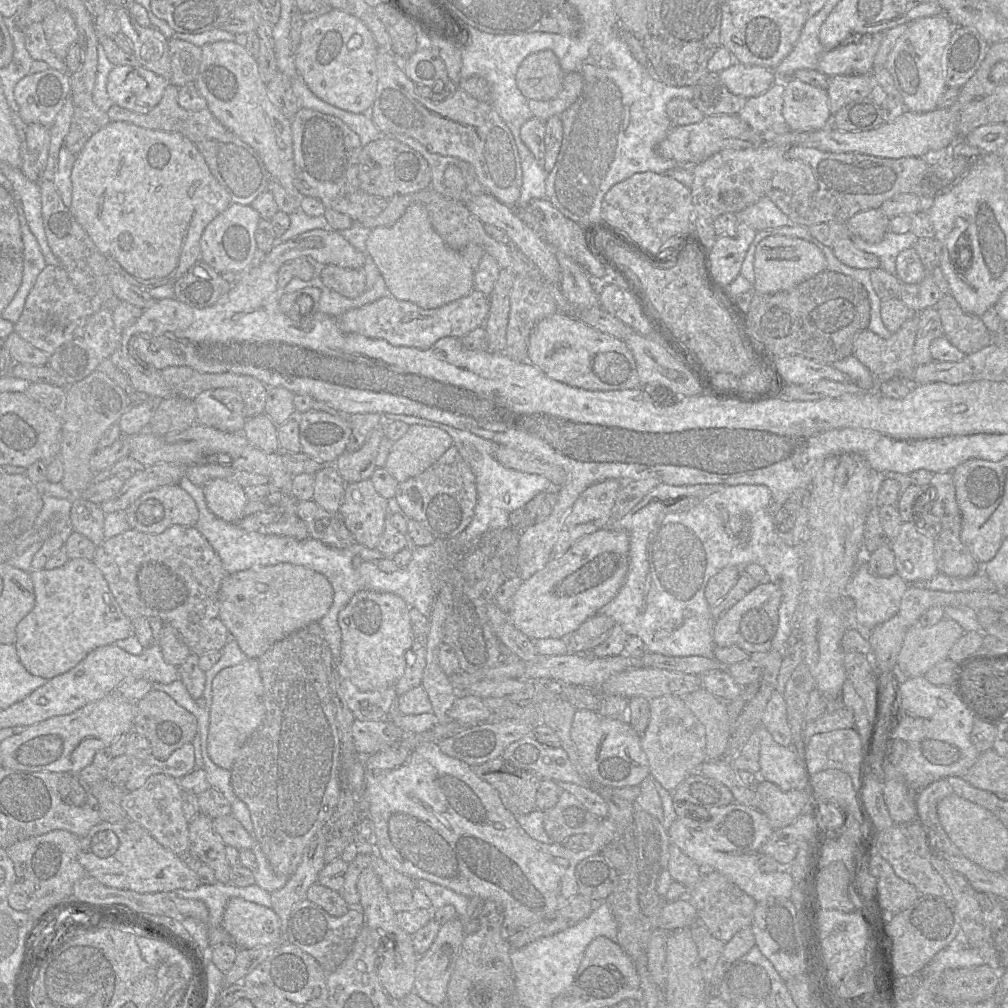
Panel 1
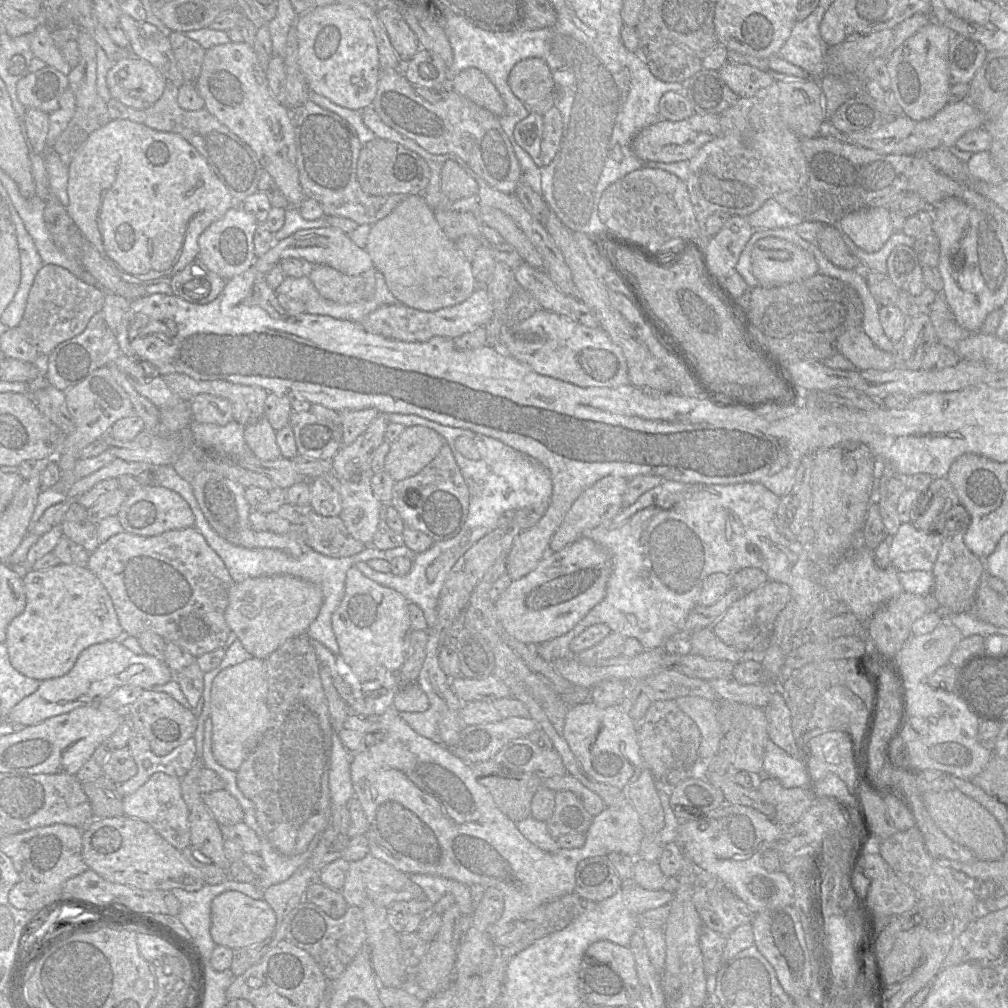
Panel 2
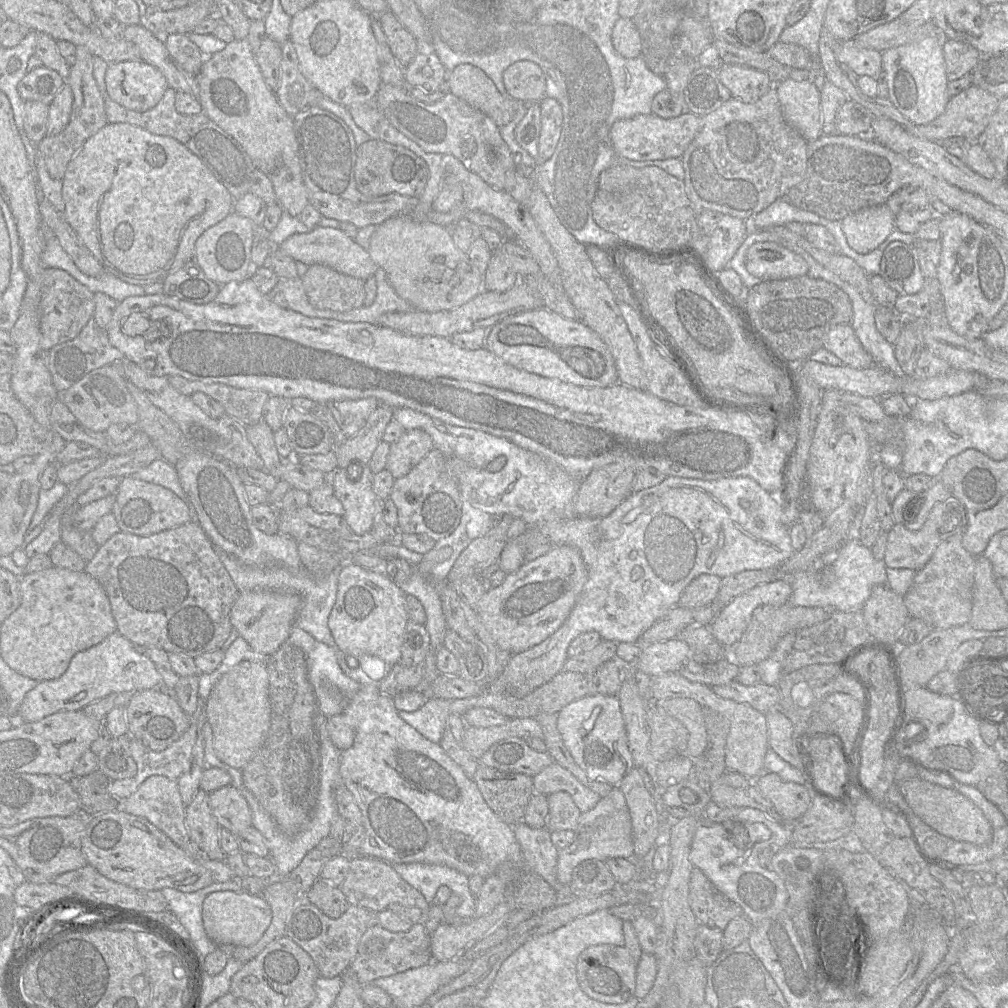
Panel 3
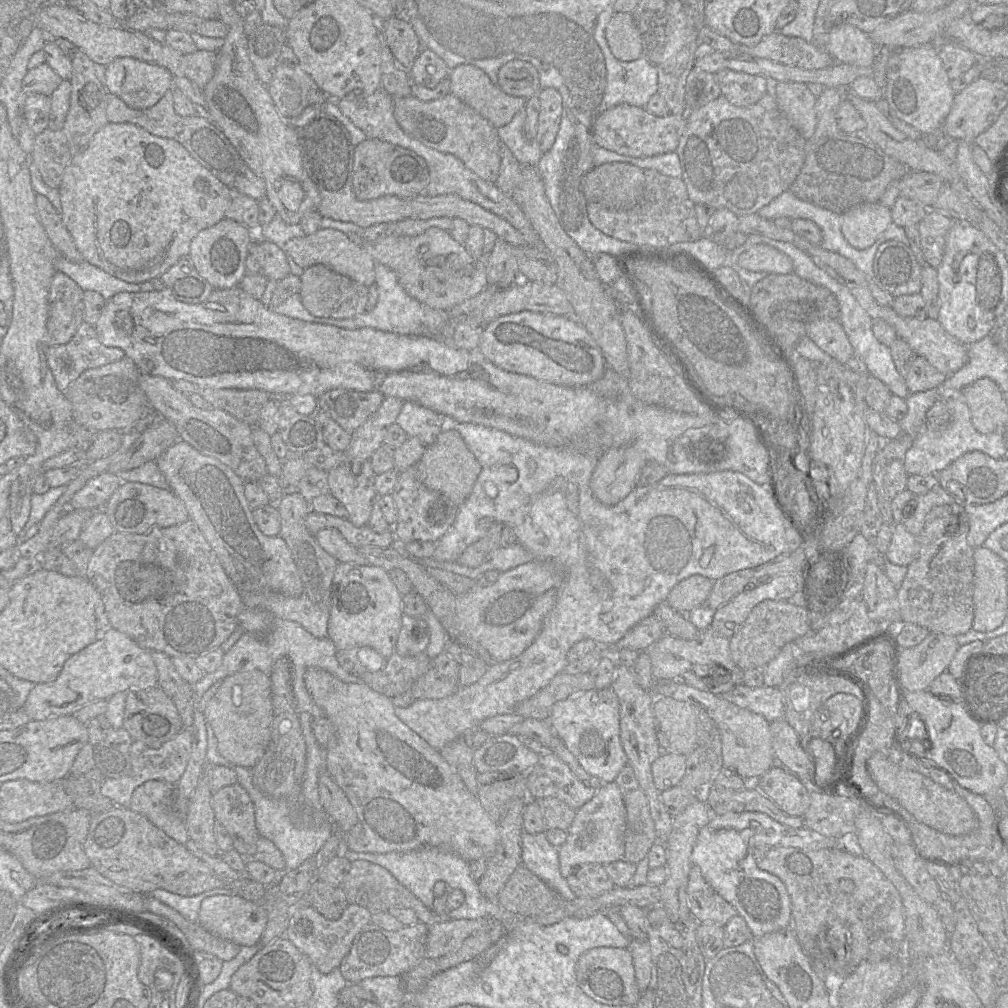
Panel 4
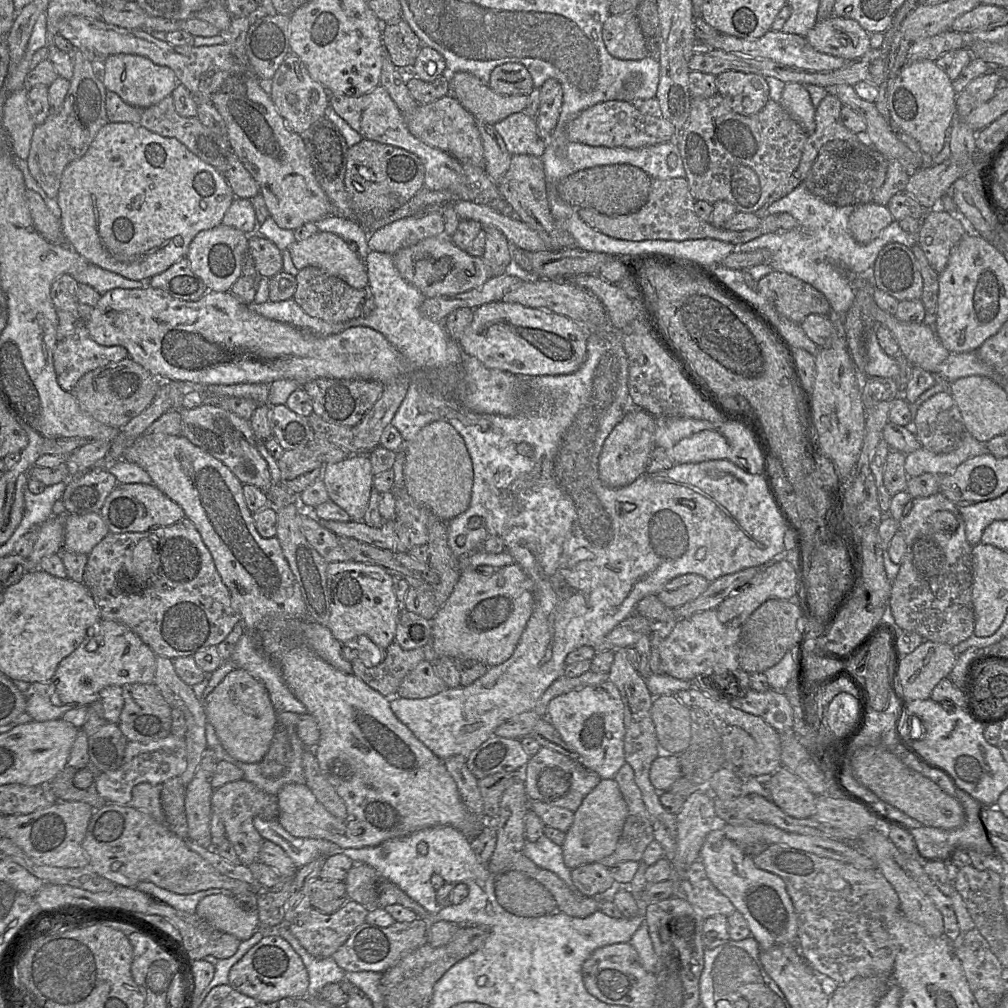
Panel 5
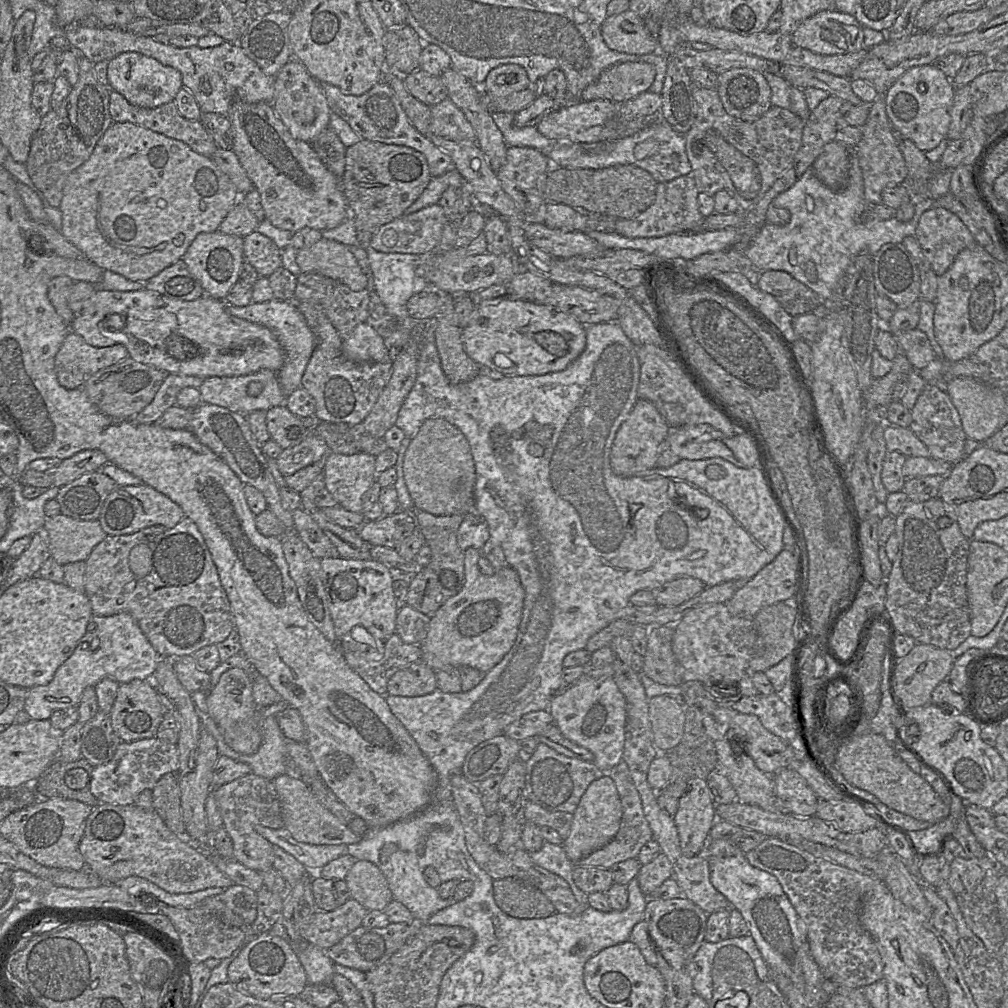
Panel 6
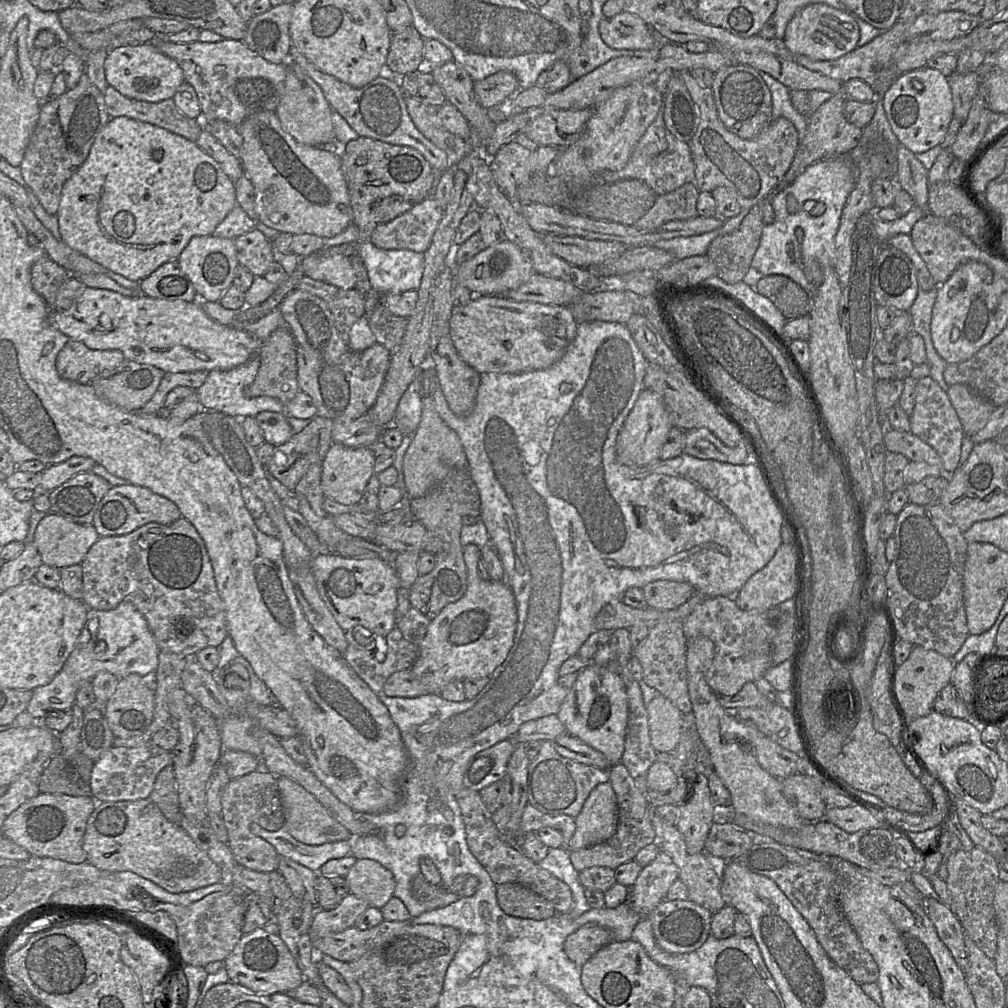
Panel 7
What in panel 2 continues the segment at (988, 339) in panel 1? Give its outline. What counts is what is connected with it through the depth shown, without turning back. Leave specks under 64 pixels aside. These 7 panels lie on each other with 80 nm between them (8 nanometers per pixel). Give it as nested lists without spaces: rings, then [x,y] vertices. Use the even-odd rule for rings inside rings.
[[[943,291],[936,294],[929,317],[935,329],[937,340],[953,350],[959,341],[968,338],[972,334],[957,323]]]

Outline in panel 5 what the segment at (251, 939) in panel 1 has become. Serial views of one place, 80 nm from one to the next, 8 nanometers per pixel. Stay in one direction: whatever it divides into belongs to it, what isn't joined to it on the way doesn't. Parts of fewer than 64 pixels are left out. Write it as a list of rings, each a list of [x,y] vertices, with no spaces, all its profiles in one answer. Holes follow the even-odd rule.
[[[231,894],[207,896],[198,903],[195,912],[216,929],[240,941],[249,939],[260,929],[258,907],[257,913],[247,913],[238,906]]]

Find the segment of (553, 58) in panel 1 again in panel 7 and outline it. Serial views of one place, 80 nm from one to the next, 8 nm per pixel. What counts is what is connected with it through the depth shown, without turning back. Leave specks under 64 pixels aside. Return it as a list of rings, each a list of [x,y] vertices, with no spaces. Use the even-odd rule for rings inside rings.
[[[499,71],[483,80],[474,81],[476,99],[486,109],[508,102],[519,90],[518,80],[510,71]]]

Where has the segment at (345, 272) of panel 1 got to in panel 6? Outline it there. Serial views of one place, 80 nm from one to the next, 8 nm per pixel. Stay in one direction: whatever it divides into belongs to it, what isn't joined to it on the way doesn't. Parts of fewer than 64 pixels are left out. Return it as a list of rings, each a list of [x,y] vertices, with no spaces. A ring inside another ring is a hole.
[[[300,273],[296,278],[294,301],[305,301],[320,307],[342,338],[356,325],[365,322],[368,316],[369,291],[352,291],[332,278],[317,273]]]

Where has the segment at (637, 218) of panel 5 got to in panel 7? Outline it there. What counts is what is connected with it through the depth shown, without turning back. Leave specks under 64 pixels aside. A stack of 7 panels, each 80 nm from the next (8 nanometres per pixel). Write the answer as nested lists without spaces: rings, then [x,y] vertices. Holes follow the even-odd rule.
[[[695,182],[656,198],[653,206],[633,225],[639,230],[654,230],[673,220],[686,220],[698,215],[696,202],[700,191]]]

